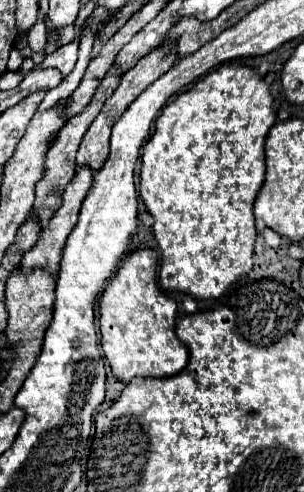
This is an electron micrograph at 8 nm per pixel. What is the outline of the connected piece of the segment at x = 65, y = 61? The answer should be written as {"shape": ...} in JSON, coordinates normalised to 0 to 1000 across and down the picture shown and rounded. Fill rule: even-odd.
{"shape":[[[253,77],[227,89],[194,96],[151,116],[138,128],[115,132],[112,140],[184,138],[201,146],[211,163],[234,148],[257,122],[257,104],[260,81]]]}

